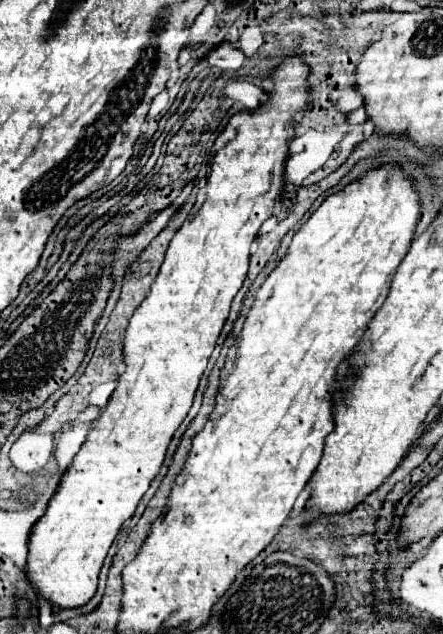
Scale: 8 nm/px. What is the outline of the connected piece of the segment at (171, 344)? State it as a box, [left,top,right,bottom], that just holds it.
[27,55,313,607]

